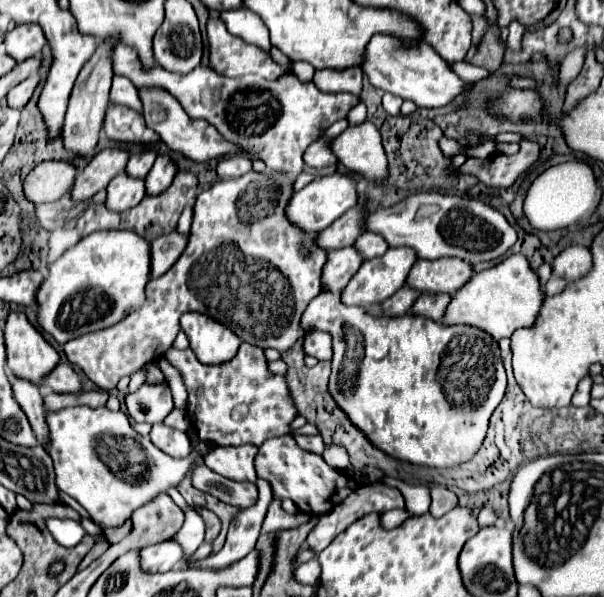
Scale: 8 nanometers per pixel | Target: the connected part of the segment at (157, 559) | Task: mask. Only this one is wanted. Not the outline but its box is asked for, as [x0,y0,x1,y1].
[140,539,184,573]

